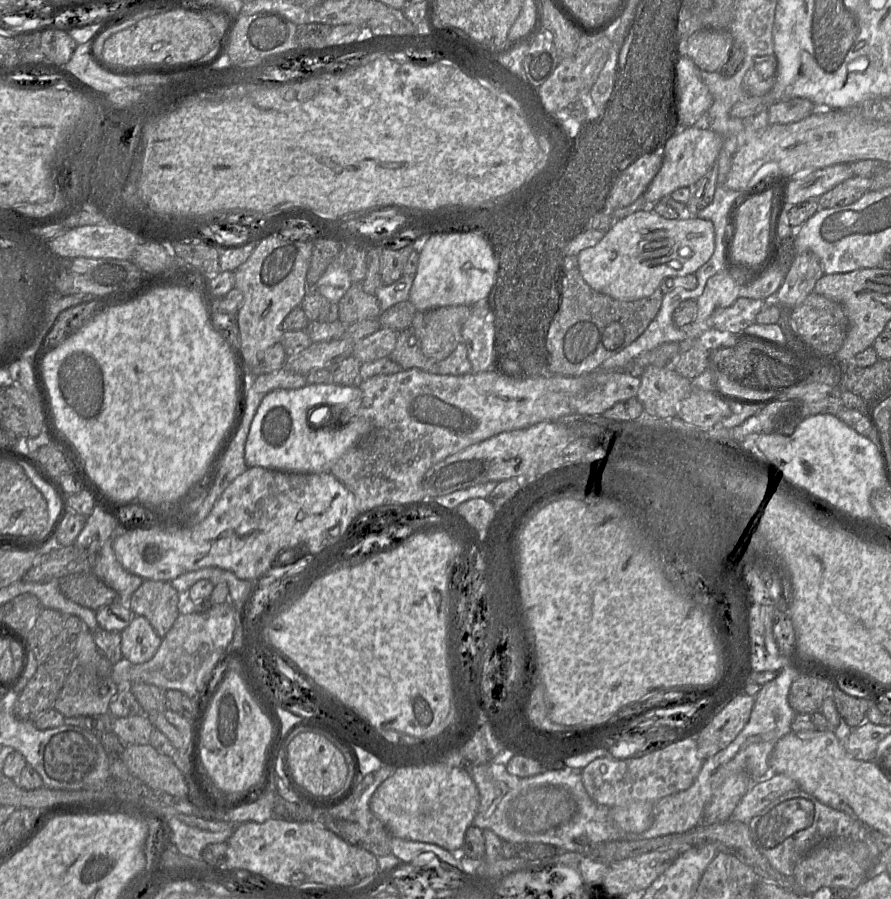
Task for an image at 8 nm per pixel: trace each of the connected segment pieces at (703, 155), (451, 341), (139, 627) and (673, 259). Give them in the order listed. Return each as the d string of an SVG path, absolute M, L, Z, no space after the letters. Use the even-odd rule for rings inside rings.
M681 127L680 130L672 136L664 146L659 147L663 150L662 167L642 195L647 202L658 202L662 198L679 188L690 188L694 186L717 162L723 145L723 137L718 132L708 128L700 127Z
M445 306L417 312L411 327L415 329L423 354L440 362L462 342L462 327L470 316L471 306Z
M134 616L129 626L121 632L122 655L132 664L145 663L154 657L162 639L148 619Z
M637 211L617 221L593 247L578 255L578 269L584 281L595 291L620 301L635 301L648 297L668 277L695 274L713 255L715 229L709 220L699 218L670 220L654 211Z

